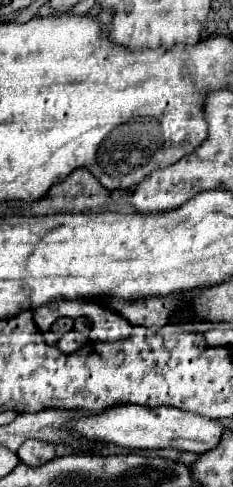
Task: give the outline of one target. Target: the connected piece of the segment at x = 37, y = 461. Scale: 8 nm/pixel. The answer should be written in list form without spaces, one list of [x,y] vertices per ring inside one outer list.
[[[28,440],[18,448],[18,458],[28,466],[40,466],[48,462],[52,456],[56,456],[56,446],[52,442],[40,442],[40,440]]]

